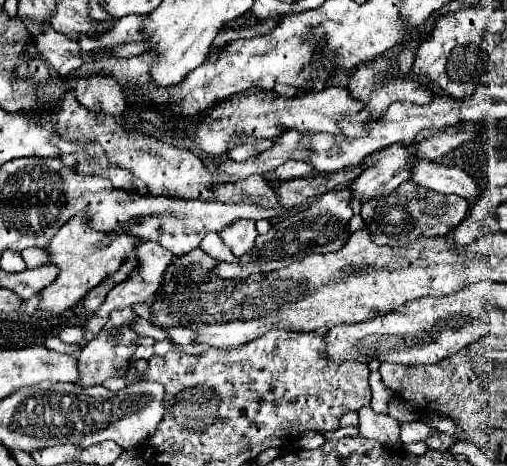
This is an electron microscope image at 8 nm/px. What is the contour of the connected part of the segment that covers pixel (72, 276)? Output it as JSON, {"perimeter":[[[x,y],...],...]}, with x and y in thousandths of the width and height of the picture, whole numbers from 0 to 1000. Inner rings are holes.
{"perimeter":[[[152,459],[148,468],[128,476],[124,489],[116,489],[108,511],[89,532],[97,545],[97,562],[116,575],[116,588],[112,588],[108,605],[101,605],[101,614],[89,614],[85,627],[77,627],[81,648],[77,648],[73,665],[101,674],[101,678],[116,678],[120,670],[152,657],[179,618],[195,614],[211,592],[219,592],[223,584],[235,579],[239,562],[262,541],[262,532],[270,524],[266,506],[243,502],[243,506],[227,506],[215,528],[195,532],[191,519],[203,511],[207,511],[203,498],[187,498],[168,481],[164,459]]]}

